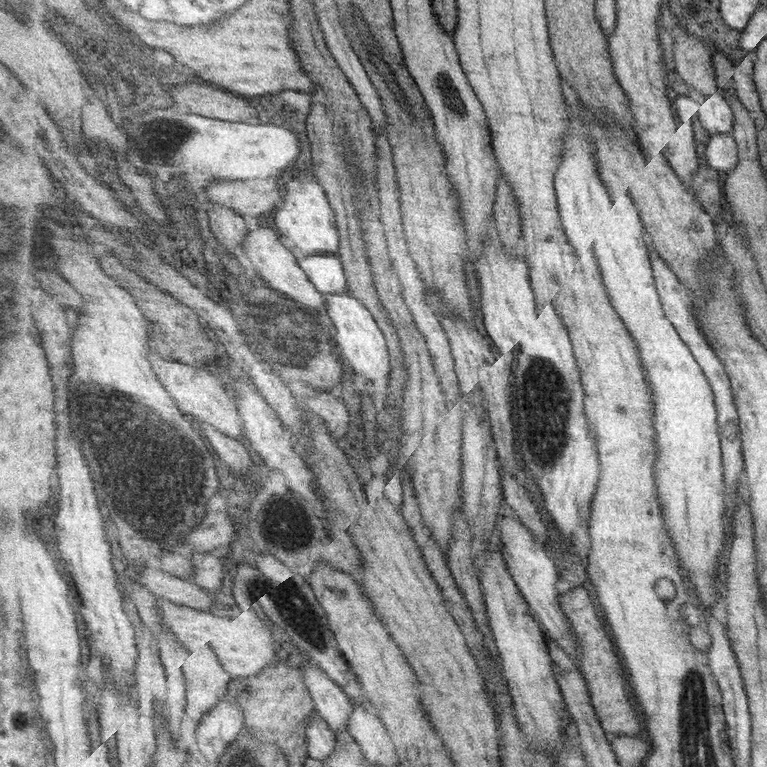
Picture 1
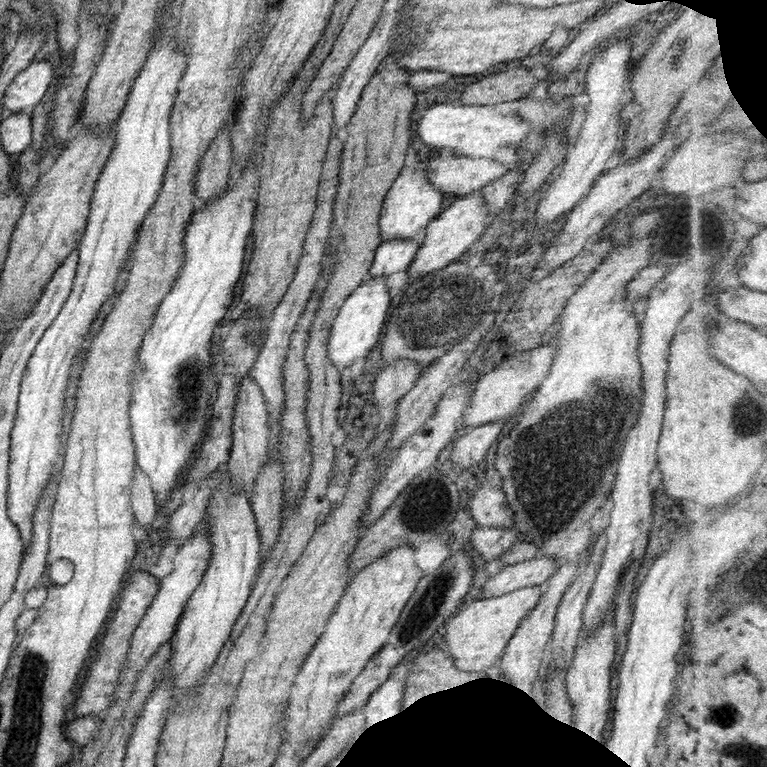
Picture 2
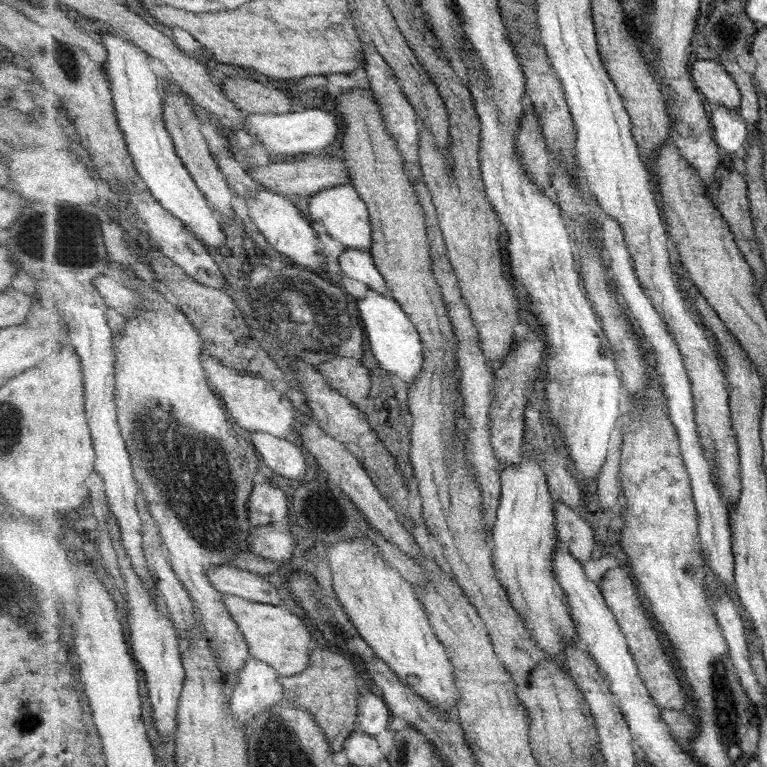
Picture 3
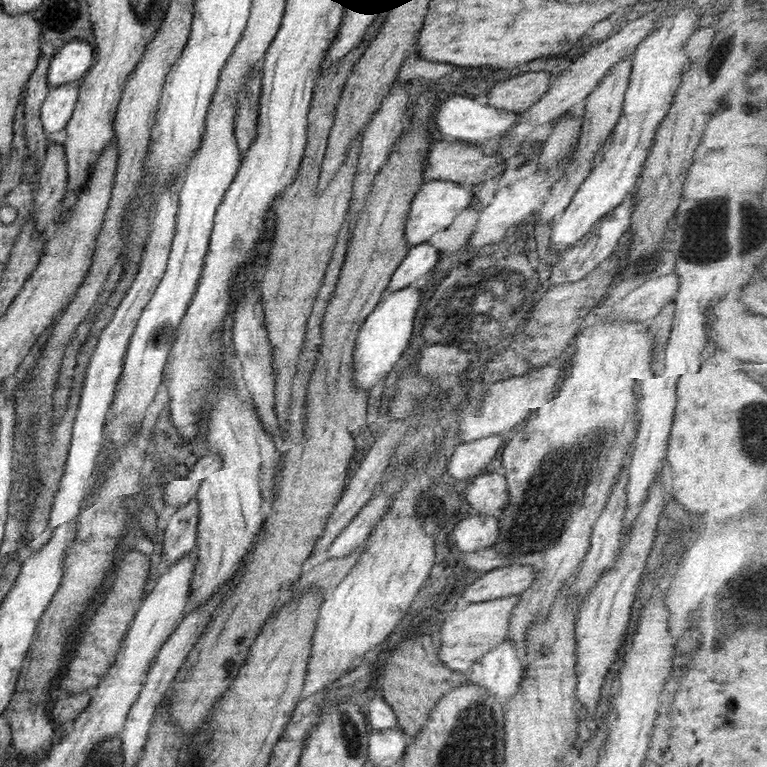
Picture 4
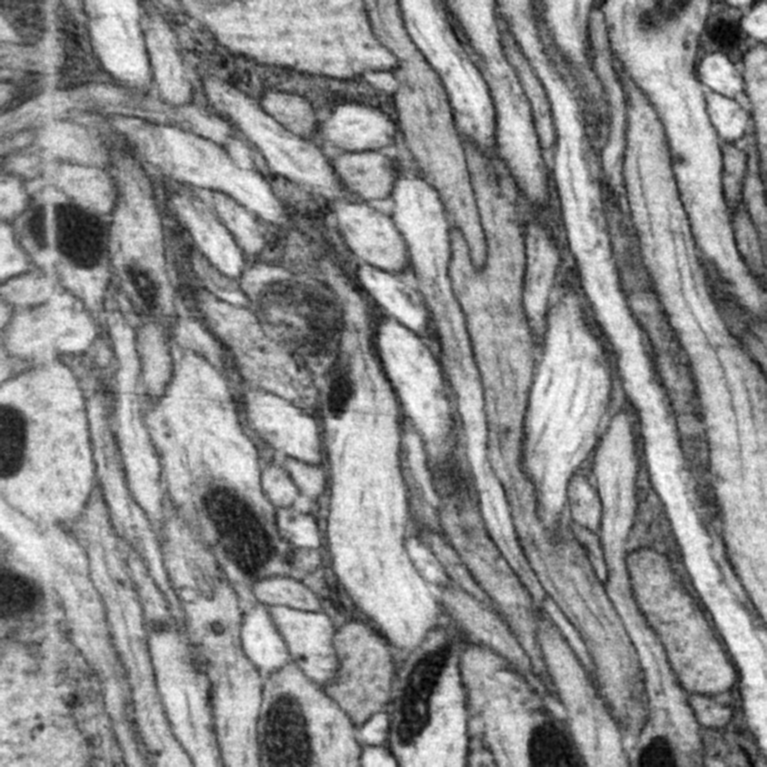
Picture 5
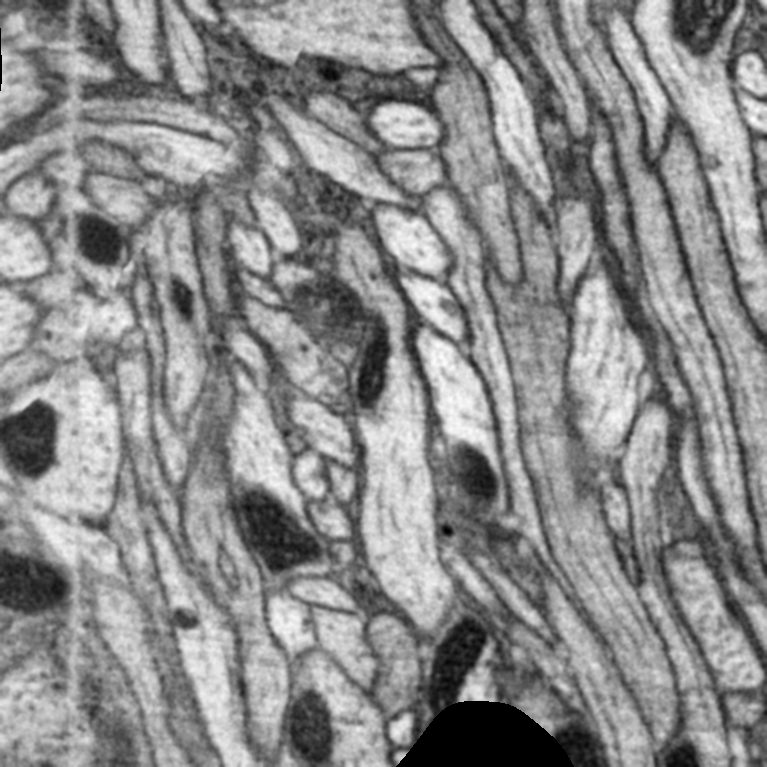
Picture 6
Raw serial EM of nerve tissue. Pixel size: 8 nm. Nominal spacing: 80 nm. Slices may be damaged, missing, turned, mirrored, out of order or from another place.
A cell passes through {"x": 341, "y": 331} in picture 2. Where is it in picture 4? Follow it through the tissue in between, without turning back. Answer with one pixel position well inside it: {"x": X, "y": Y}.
{"x": 383, "y": 336}

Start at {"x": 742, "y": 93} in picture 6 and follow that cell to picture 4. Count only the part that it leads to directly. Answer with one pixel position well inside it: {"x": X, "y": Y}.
{"x": 55, "y": 108}

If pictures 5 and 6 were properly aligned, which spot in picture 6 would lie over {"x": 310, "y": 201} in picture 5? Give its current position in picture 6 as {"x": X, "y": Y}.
{"x": 342, "y": 197}

